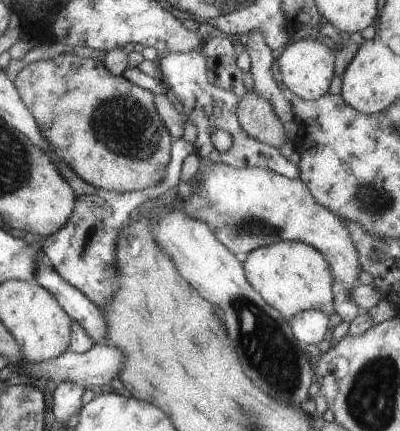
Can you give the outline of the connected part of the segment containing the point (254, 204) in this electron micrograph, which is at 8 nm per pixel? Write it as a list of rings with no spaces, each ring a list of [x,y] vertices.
[[[200,159],[200,165],[195,173],[196,181],[191,186],[191,197],[186,202],[185,213],[197,221],[207,224],[213,235],[232,253],[248,254],[255,248],[275,243],[279,240],[291,240],[301,242],[314,247],[324,255],[329,264],[332,281],[333,309],[339,315],[341,321],[350,323],[358,314],[359,308],[350,298],[351,290],[359,285],[360,263],[358,253],[350,238],[345,220],[333,215],[325,207],[319,205],[309,189],[297,177],[294,180],[277,175],[276,173],[262,170],[261,168],[236,168],[229,164],[207,162]]]

